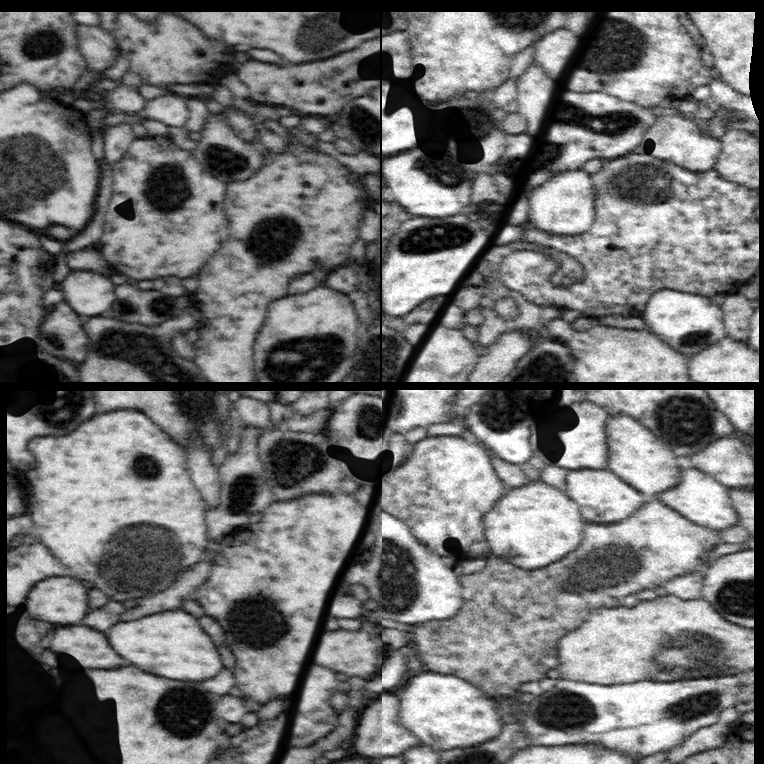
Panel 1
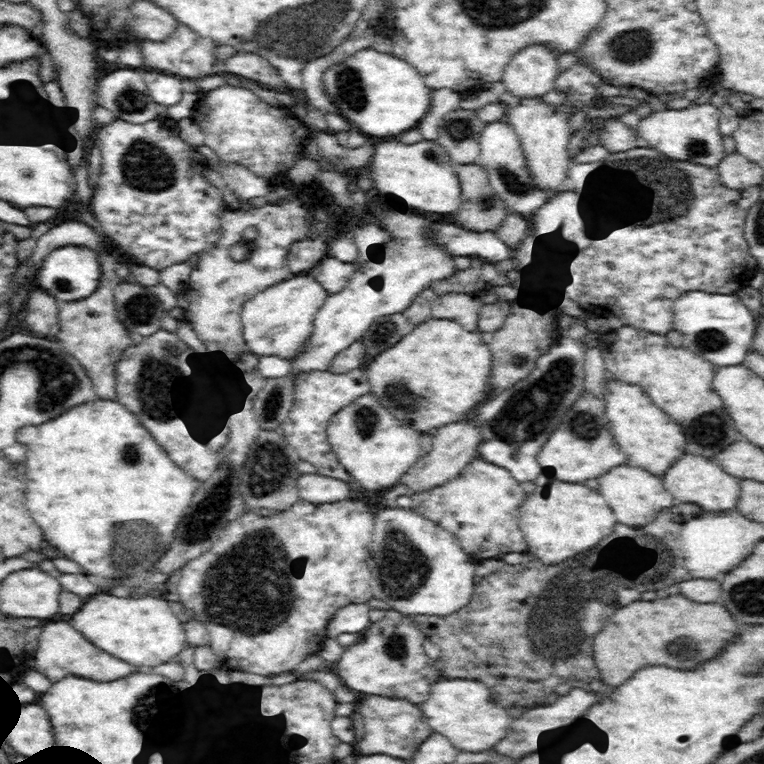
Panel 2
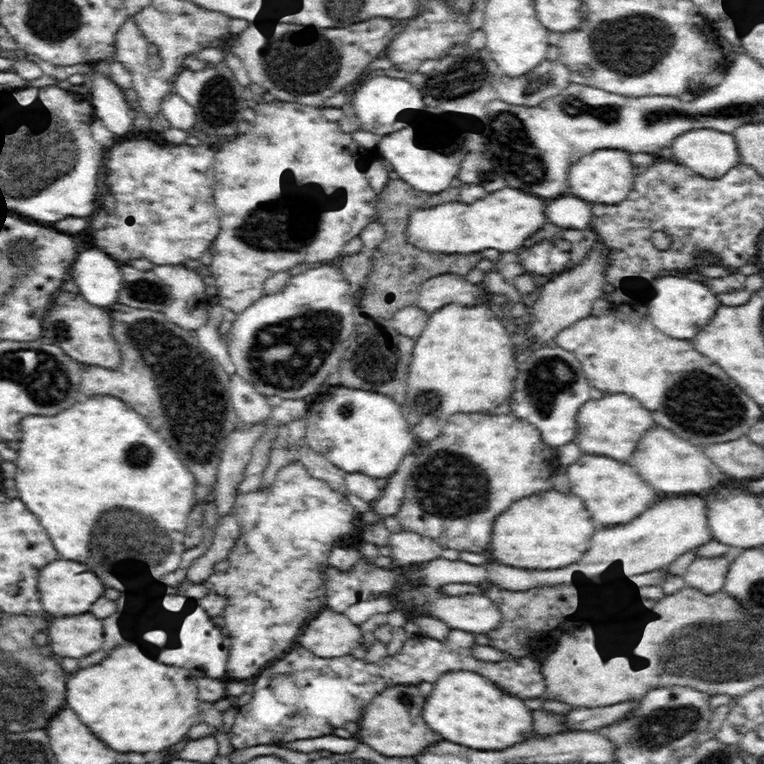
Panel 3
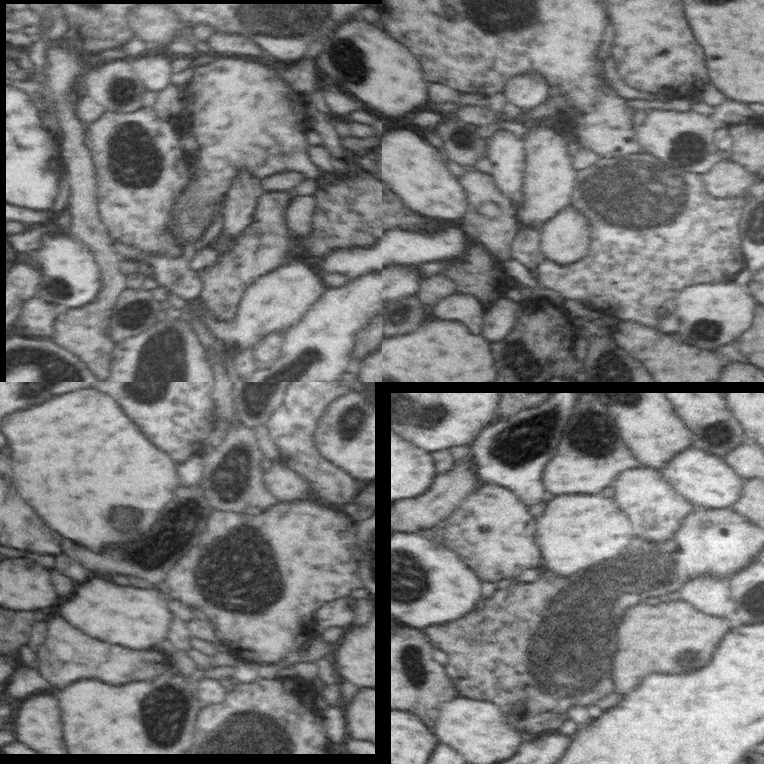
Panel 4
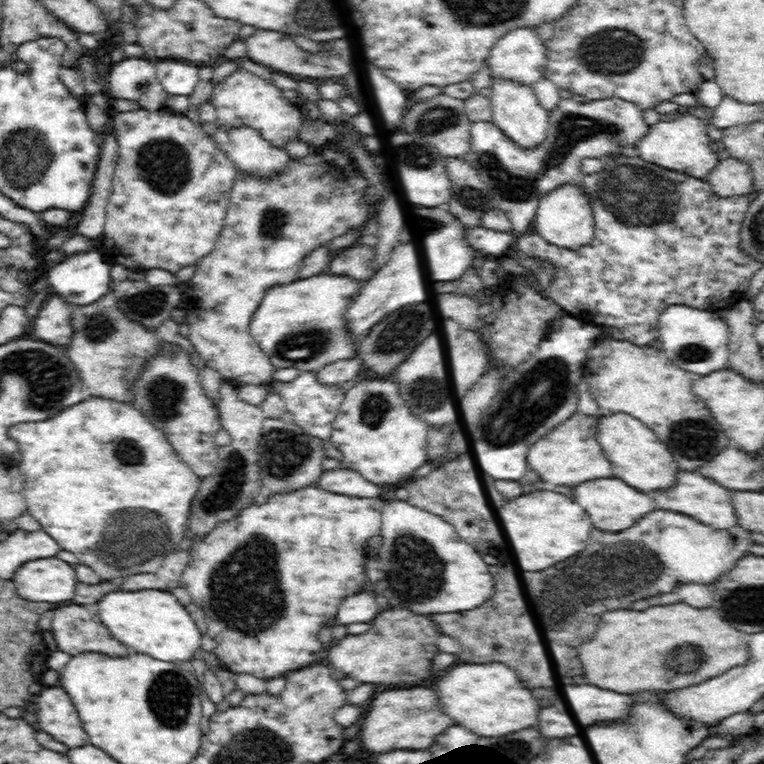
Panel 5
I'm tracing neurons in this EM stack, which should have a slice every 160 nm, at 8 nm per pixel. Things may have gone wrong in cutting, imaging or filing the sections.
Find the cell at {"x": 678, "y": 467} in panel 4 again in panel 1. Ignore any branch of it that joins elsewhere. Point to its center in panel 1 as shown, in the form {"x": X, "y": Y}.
{"x": 700, "y": 498}

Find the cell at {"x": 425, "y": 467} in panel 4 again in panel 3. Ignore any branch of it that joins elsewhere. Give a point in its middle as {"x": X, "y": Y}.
{"x": 361, "y": 432}

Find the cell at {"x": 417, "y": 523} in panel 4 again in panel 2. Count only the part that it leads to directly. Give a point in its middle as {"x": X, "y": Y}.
{"x": 454, "y": 448}

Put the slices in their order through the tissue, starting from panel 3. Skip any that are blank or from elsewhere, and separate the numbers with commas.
3, 1, 5, 2, 4

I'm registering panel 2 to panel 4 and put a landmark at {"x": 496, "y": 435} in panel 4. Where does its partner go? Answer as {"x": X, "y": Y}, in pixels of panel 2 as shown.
{"x": 484, "y": 421}

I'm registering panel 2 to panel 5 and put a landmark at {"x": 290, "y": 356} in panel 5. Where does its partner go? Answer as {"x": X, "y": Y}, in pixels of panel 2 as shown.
{"x": 278, "y": 354}

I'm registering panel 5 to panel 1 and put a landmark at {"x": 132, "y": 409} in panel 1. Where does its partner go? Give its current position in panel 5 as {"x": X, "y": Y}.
{"x": 116, "y": 398}

